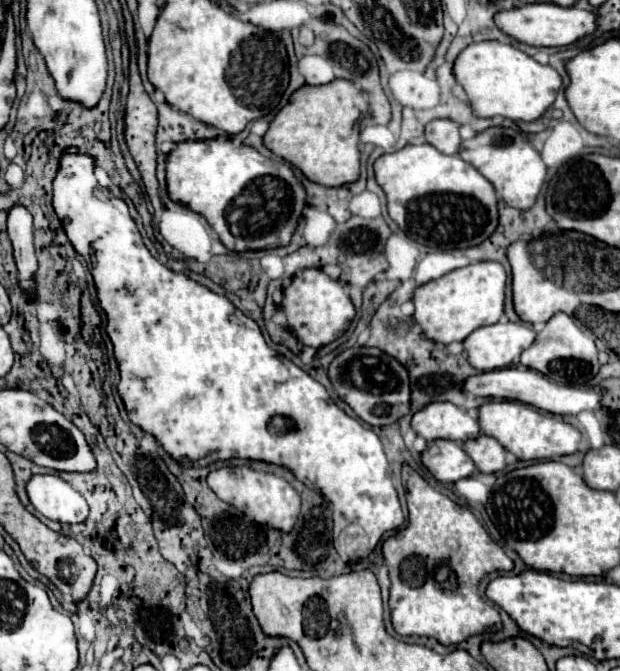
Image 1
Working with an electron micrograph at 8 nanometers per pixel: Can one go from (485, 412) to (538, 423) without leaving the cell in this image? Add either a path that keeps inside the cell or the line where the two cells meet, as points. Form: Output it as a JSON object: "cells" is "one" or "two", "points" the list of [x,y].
{"cells":"one","points":[[527,424]]}

